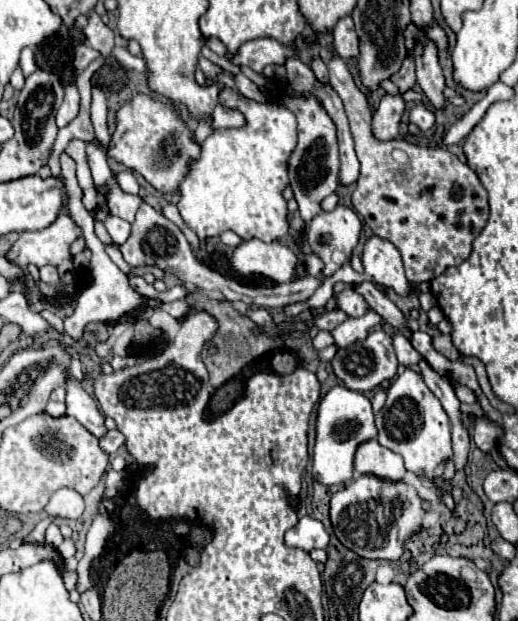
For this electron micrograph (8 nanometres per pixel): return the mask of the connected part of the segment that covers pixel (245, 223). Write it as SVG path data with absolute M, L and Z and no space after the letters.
M223 87L219 93L219 101L227 107L239 109L247 117L245 129L217 129L211 137L203 141L203 151L199 161L189 161L189 175L181 183L181 199L177 209L183 221L201 237L217 237L219 233L233 229L243 241L247 239L263 239L275 241L287 233L287 201L283 197L283 189L289 185L287 177L287 159L297 143L297 121L295 115L282 103L283 91L272 91L272 97L265 103L255 103L251 99L239 99L229 87Z

